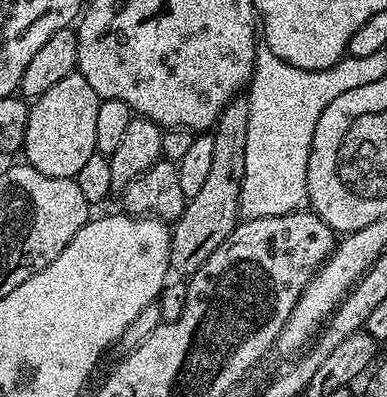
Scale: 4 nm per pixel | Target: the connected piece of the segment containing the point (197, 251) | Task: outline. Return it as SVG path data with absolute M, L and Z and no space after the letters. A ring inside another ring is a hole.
M239 94L220 114L212 129L212 170L198 193L187 199L180 218L170 228L170 267L182 278L189 278L212 258L217 248L229 240L240 222L238 199L244 182L244 146L248 146L250 101Z

